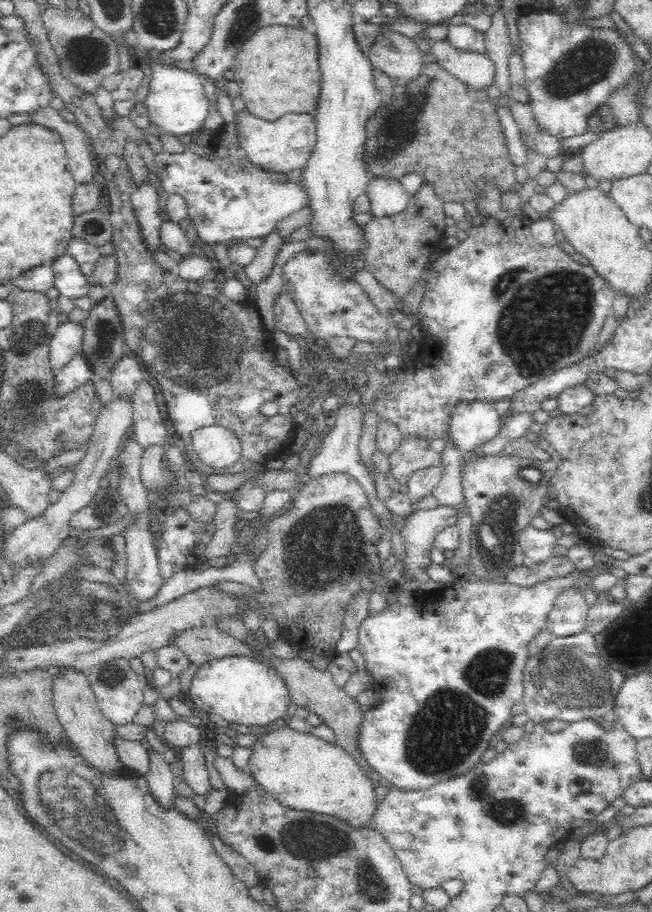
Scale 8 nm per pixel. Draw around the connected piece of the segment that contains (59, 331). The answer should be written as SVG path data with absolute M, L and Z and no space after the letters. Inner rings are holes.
M66 321L56 329L50 342L50 362L52 368L57 371L70 357L76 349L82 347L84 338L84 325L76 321Z

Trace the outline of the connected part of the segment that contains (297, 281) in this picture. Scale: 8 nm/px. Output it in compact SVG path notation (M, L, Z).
M308 248L298 252L284 264L282 275L283 289L292 297L313 336L322 340L329 336L349 336L355 338L356 341L364 340L370 343L386 338L390 328L387 320L377 313L358 283L346 283L344 279L330 275L329 261L321 251Z

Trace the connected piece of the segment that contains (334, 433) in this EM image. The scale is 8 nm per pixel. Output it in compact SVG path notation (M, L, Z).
M347 403L340 408L340 411L337 411L337 422L333 427L330 427L329 433L321 433L325 442L321 446L318 446L318 450L314 452L314 456L308 460L306 474L303 475L303 478L312 480L312 478L318 478L323 474L333 472L346 473L353 476L364 489L364 493L366 493L368 499L370 499L372 511L381 518L384 524L383 530L385 531L390 523L396 522L396 519L394 519L394 514L388 510L384 502L376 497L375 482L365 469L366 456L358 448L362 432L362 422L365 417L365 414L363 414L363 406L364 404L362 403L358 405L350 405Z

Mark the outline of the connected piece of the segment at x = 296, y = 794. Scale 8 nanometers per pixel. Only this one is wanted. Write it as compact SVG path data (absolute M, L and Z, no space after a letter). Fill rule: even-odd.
M288 725L260 735L251 749L254 754L248 760L247 771L254 777L254 780L258 781L286 808L328 815L341 820L354 830L367 830L369 828L369 830L376 830L382 834L382 831L374 827L375 814L379 810L378 800L374 792L376 785L368 778L367 774L364 774L362 767L346 753L346 750L316 738L310 732L293 730Z

